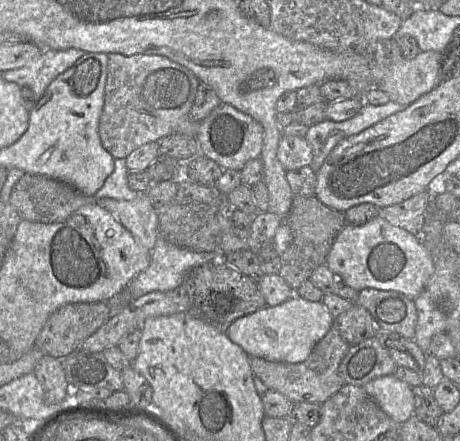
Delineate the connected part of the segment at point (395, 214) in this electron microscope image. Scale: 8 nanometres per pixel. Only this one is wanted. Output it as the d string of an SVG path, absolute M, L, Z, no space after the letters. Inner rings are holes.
M428 190L420 192L400 203L381 208L378 216L393 226L420 236L425 220L425 210L432 197Z

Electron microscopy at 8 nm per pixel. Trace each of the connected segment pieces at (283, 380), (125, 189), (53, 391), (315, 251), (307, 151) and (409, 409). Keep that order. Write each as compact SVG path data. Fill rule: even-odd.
M333 324L303 362L268 361L263 358L250 356L250 365L253 374L258 376L268 389L283 394L293 403L309 402L322 404L345 384L339 373L339 365L349 347L350 345L344 341Z
M126 158L115 159L114 171L105 180L103 186L92 196L93 200L113 198L118 200L133 200L145 191L135 191L128 186L129 169Z
M44 354L33 372L43 387L46 404L56 404L66 398L68 382L61 359Z
M294 195L285 223L293 233L292 242L280 255L280 275L294 291L307 279L316 267L325 263L333 240L347 224L344 212L325 206L316 197Z
M282 135L277 148L277 158L285 171L296 170L311 165L313 152L304 137Z
M395 375L375 378L363 387L380 408L398 424L414 415L415 399L412 388Z

